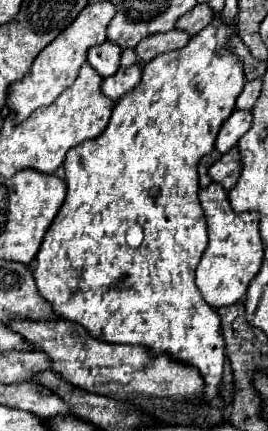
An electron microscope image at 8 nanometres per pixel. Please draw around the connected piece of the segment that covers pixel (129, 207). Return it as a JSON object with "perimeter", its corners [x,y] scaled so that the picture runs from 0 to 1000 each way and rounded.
{"perimeter":[[[799,44],[769,67],[754,67],[739,81],[724,81],[709,90],[709,100],[664,118],[634,118],[612,128],[590,128],[582,137],[552,142],[530,160],[530,183],[515,193],[515,202],[500,202],[493,216],[470,216],[470,225],[440,230],[425,253],[418,253],[418,271],[403,295],[381,304],[381,313],[366,313],[358,323],[328,323],[284,341],[269,341],[246,355],[239,369],[239,397],[246,397],[246,462],[209,499],[209,508],[194,513],[179,541],[164,545],[164,559],[149,568],[149,582],[134,592],[134,624],[127,624],[127,652],[142,666],[142,680],[194,708],[201,726],[224,740],[254,740],[276,749],[299,749],[306,759],[328,763],[336,777],[351,777],[358,787],[381,787],[396,796],[470,796],[470,800],[530,800],[545,810],[560,810],[567,824],[597,824],[619,819],[634,824],[649,838],[679,838],[694,847],[716,847],[739,856],[739,865],[754,870],[761,889],[769,889],[769,907],[754,912],[761,930],[784,930],[813,916],[821,893],[828,893],[828,870],[836,870],[836,782],[821,768],[821,731],[806,726],[806,717],[791,717],[784,708],[761,703],[731,657],[724,657],[724,633],[731,633],[731,615],[746,610],[754,587],[769,582],[769,564],[776,564],[776,541],[769,541],[769,513],[761,513],[761,494],[754,480],[739,471],[743,441],[743,406],[731,397],[739,374],[784,355],[799,346],[799,323],[828,295],[828,285],[866,267],[873,258],[873,239],[888,230],[888,220],[903,216],[903,202],[918,193],[910,169],[903,169],[903,151],[888,146],[888,137],[858,123],[858,114],[843,109],[851,90],[866,86],[866,77],[881,72],[873,58],[836,58],[821,44]]]}

